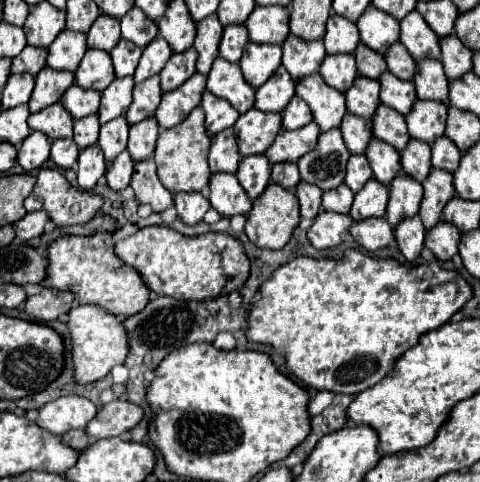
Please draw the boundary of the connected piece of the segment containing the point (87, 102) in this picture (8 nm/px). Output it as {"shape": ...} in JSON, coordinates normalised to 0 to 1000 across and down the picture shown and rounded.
{"shape":[[[148,176],[131,193],[127,214],[152,239],[152,247],[173,247],[173,243],[194,239],[194,234],[206,230],[210,197],[202,189],[194,189],[194,185],[173,185],[165,176]]]}

